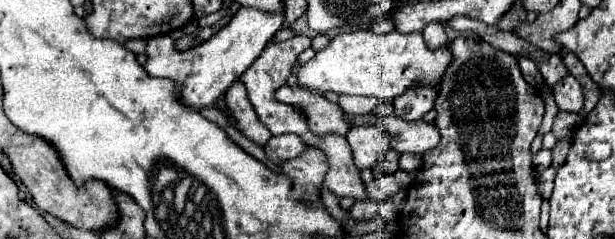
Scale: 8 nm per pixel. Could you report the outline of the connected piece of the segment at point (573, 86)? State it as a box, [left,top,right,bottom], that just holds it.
[554,76,584,112]

